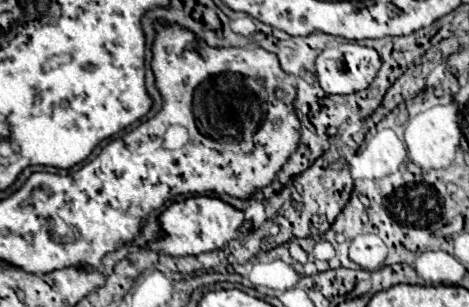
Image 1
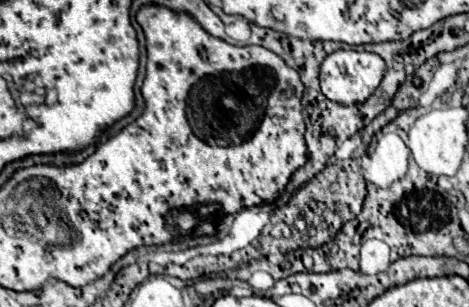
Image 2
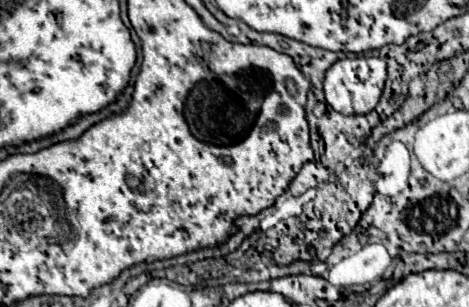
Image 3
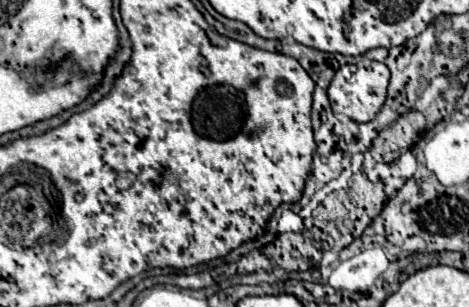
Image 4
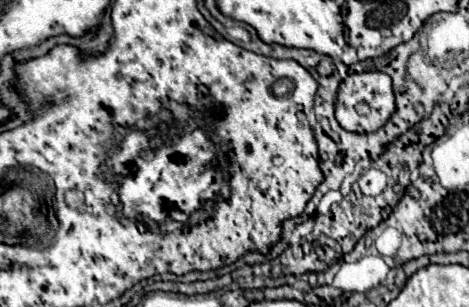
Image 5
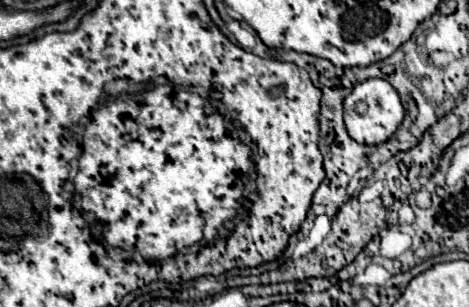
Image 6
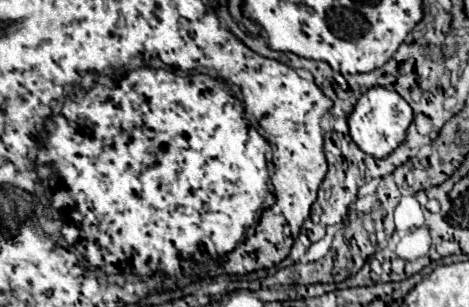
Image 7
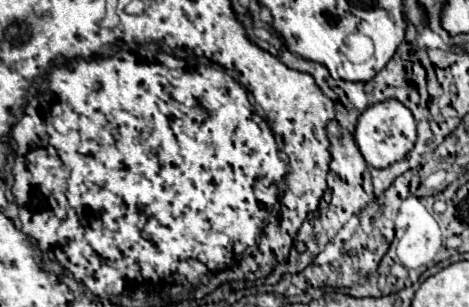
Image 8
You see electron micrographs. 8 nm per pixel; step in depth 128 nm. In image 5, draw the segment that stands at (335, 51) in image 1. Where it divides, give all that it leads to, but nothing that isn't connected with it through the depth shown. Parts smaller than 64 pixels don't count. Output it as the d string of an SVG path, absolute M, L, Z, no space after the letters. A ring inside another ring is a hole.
M362 72L362 74L350 74L338 88L338 100L336 100L336 120L338 124L348 130L348 132L356 132L356 134L370 134L376 132L378 128L382 128L388 118L392 116L392 112L396 110L396 102L394 102L394 92L392 92L392 80L388 74L384 72ZM358 102L366 102L370 106L370 112L366 116L356 114L356 104Z

